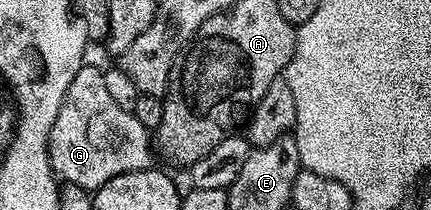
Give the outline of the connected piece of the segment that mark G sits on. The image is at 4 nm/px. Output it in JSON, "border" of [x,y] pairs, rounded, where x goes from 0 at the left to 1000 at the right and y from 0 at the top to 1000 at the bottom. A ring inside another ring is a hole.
{"border":[[[211,310],[193,314],[146,448],[132,576],[123,576],[109,657],[109,743],[121,819],[146,871],[167,871],[218,919],[234,881],[262,862],[262,843],[343,810],[353,790],[350,719],[355,738],[355,662],[341,605],[327,595],[313,548],[295,557],[295,529],[281,538],[281,519],[262,500],[262,462],[253,462],[253,438],[244,433],[239,338]],[[267,624],[271,662],[281,643],[281,700],[234,700],[258,671],[258,633]]]}

